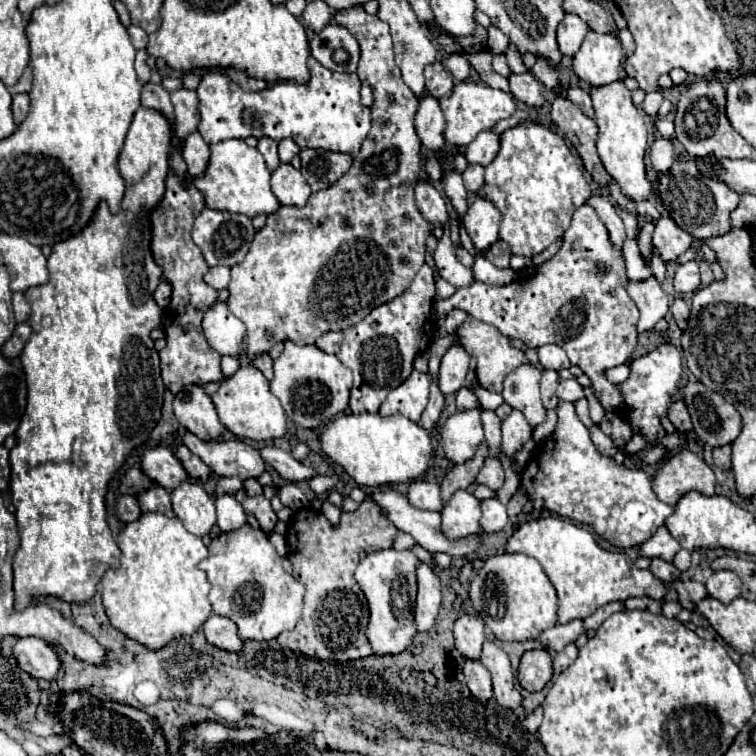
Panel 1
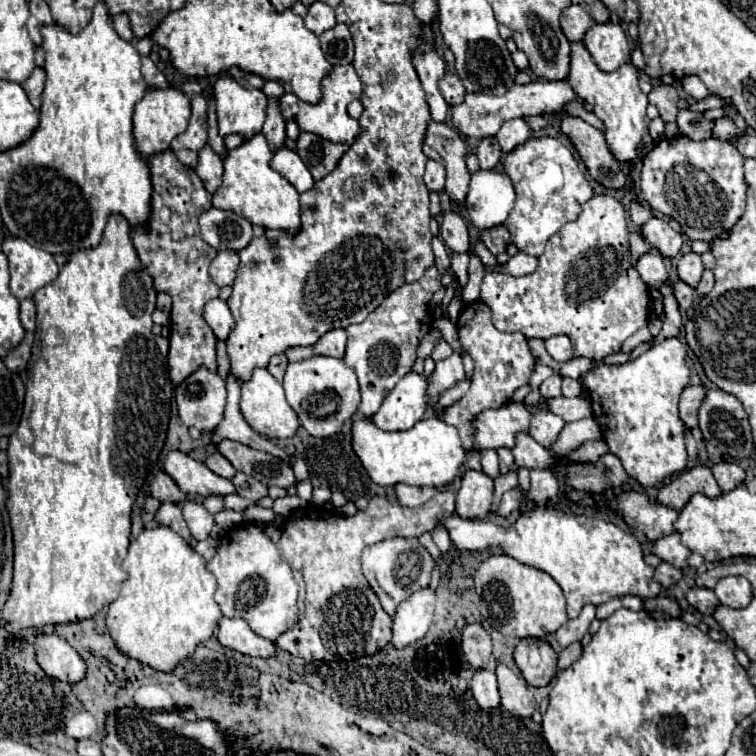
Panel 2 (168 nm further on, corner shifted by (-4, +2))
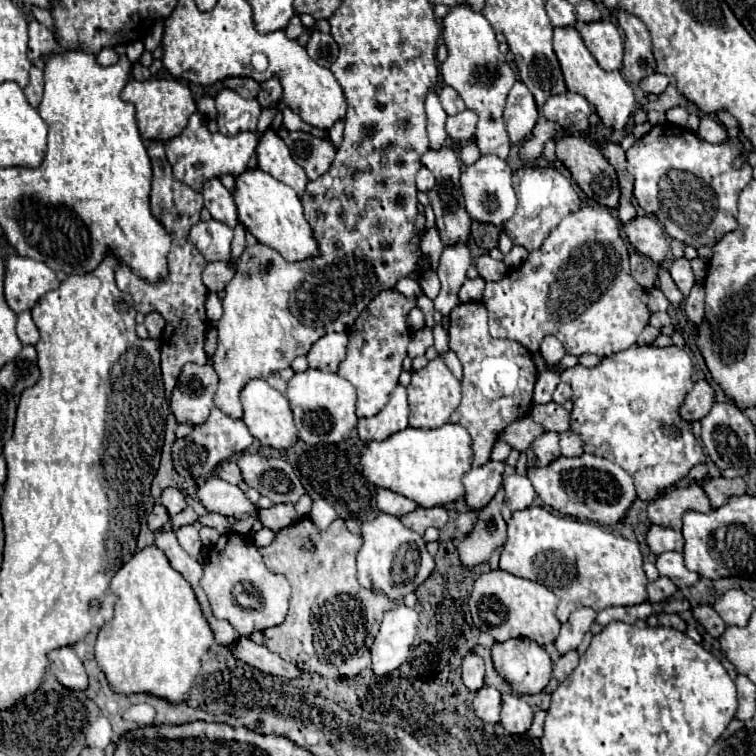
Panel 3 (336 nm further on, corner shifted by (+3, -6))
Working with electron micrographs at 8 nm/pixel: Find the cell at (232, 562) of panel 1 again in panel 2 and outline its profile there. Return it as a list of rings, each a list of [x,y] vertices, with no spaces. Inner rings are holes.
[[[244,522],[228,532],[206,568],[218,580],[216,602],[224,616],[246,620],[258,636],[268,640],[276,640],[294,626],[298,614],[298,584],[276,544],[256,524]]]

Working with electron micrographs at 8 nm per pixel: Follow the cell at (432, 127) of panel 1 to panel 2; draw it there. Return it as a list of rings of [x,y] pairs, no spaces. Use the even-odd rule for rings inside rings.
[[[430,122],[424,138],[424,154],[446,168],[446,194],[452,202],[464,202],[470,182],[466,168],[466,142],[450,124]]]

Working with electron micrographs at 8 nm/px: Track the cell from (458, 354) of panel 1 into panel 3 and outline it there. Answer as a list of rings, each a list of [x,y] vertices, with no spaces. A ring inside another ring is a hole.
[[[439,356],[435,360],[431,360],[423,370],[413,372],[407,392],[409,392],[409,410],[411,410],[409,426],[413,426],[413,428],[439,428],[439,426],[447,424],[449,416],[455,412],[455,408],[459,406],[459,400],[461,400],[461,386],[457,382],[457,378],[451,374],[447,364],[443,364],[443,360]]]

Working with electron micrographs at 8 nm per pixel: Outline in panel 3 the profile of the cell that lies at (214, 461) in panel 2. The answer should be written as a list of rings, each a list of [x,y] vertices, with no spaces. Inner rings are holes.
[[[225,460],[223,464],[217,466],[215,476],[219,476],[221,480],[225,480],[229,484],[239,484],[241,482],[241,472],[239,472],[237,464],[235,462],[229,462],[229,460]]]

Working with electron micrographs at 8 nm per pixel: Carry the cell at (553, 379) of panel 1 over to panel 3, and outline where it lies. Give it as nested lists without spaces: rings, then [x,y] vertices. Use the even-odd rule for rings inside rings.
[[[543,372],[537,376],[535,382],[535,392],[533,392],[533,404],[549,404],[553,398],[553,392],[557,388],[557,384],[561,382],[559,374],[555,372]]]

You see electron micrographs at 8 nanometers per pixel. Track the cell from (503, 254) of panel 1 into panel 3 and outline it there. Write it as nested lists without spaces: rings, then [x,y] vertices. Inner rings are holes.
[[[473,222],[471,224],[471,236],[475,240],[475,244],[483,250],[493,250],[497,248],[499,242],[499,228],[493,224],[481,224],[481,222]]]

